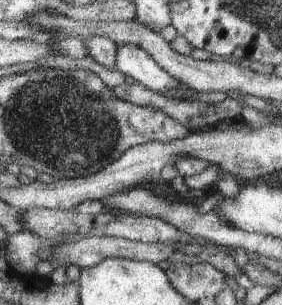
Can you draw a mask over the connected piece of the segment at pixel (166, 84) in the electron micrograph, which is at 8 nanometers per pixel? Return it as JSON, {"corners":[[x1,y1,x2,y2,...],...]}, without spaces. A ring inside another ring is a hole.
{"corners":[[126,43,116,45,115,54,114,67,147,90,176,100,183,100,183,98,179,97,179,91,173,87,179,85,181,89,189,90,184,84,164,73,155,61,137,45]]}

